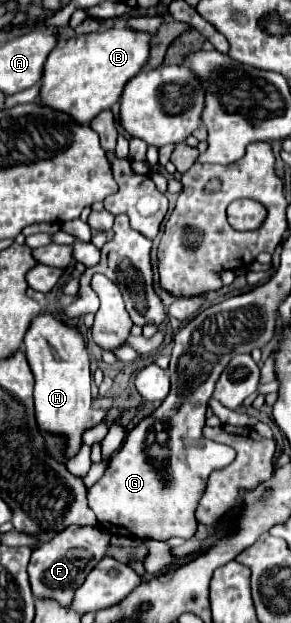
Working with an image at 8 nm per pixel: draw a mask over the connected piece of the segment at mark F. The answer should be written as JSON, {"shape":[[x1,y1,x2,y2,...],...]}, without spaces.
{"shape":[[74,525,74,527,66,527,54,539,34,549,30,565,28,565,28,575,30,575,34,597,54,599,64,607,72,603,72,595,76,587,84,583,92,567,96,567,96,563,106,555,110,537,112,535,104,531,104,527,100,525]]}

